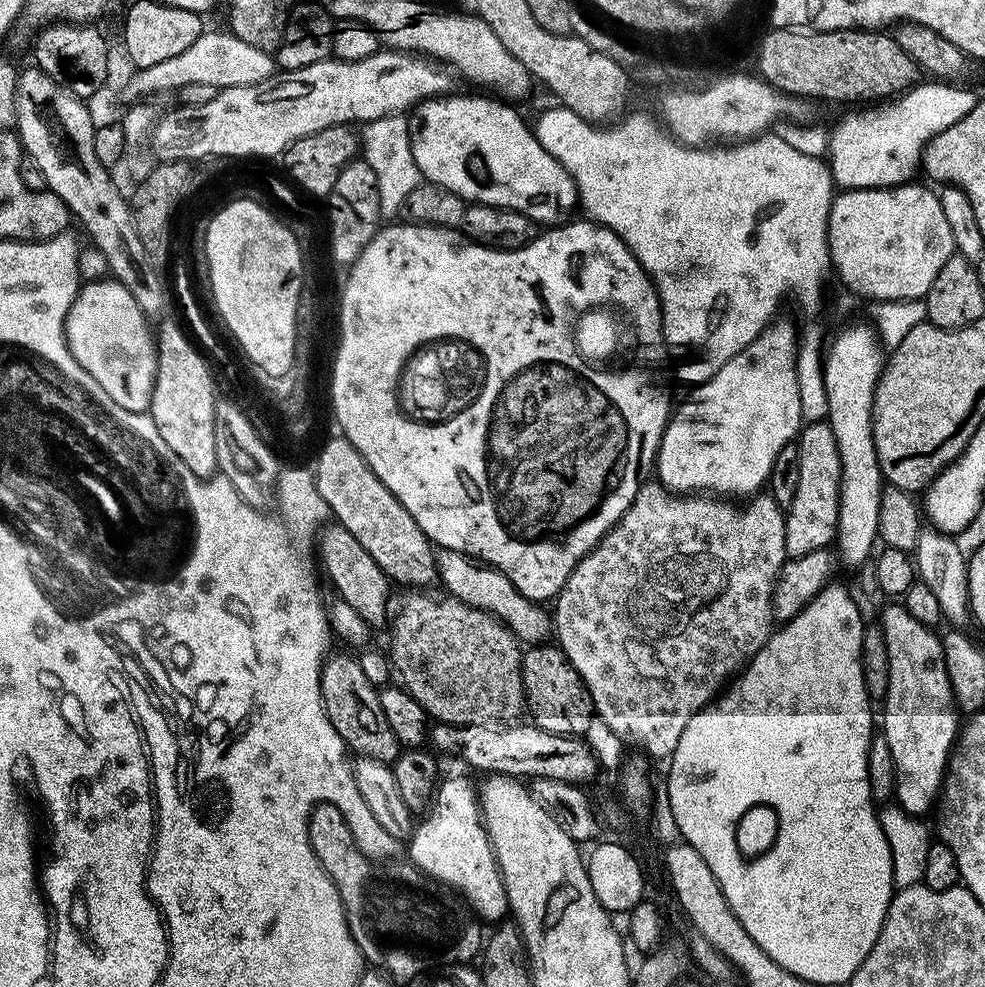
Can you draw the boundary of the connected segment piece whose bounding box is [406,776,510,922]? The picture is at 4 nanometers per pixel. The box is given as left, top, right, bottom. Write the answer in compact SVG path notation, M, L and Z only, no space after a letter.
M452 776L449 780L442 781L441 784L439 781L435 785L434 795L430 801L431 808L432 813L421 824L419 821L410 833L410 839L406 844L407 859L415 864L425 876L431 876L445 888L451 888L453 892L463 897L468 907L481 921L503 921L510 912L508 895L504 889L504 879L500 877L500 867L496 861L488 831L484 829L484 817L480 810L477 785L475 783L472 785L464 776Z

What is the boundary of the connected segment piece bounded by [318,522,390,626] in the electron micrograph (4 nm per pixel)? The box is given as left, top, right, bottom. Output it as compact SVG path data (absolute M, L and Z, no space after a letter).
M328 522L319 529L320 534L320 564L324 567L324 572L328 575L330 583L336 587L335 595L339 599L345 600L367 624L379 626L385 623L390 612L390 600L388 604L388 587L390 581L388 575L380 569L378 562L366 554L365 548L358 543L358 538L350 534L341 524Z

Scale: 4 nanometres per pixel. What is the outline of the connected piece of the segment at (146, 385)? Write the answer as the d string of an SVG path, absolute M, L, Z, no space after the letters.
M115 278L89 280L81 287L76 300L70 306L68 317L64 323L64 337L68 343L70 354L95 378L98 386L110 395L122 410L131 412L148 412L152 406L152 379L156 377L156 346L153 333L148 333L148 320L143 308L134 298L134 294Z

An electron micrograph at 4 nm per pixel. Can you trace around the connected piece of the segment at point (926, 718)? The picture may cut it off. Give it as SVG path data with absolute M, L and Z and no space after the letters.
M888 602L880 612L878 625L884 633L886 651L889 654L889 686L882 701L884 707L882 734L890 746L890 754L894 754L896 767L894 800L909 815L920 818L924 816L923 812L933 811L934 801L944 786L944 772L948 769L948 759L962 727L962 716L950 686L941 637L935 636L932 633L935 631L929 625L918 622L918 618L907 612L900 602Z

